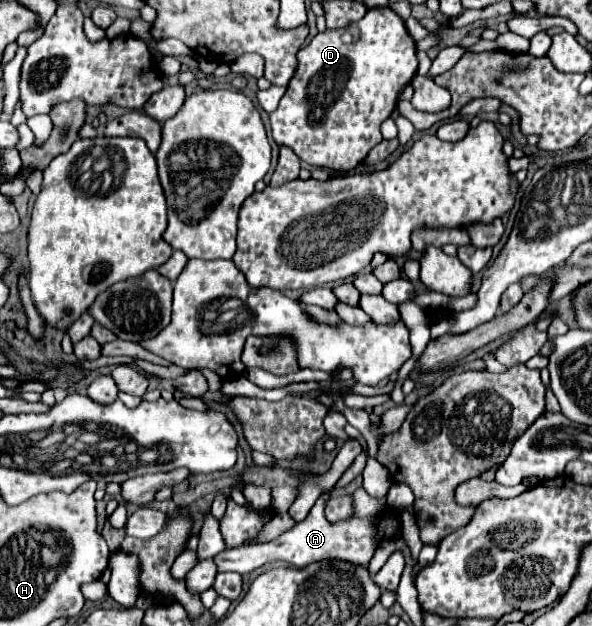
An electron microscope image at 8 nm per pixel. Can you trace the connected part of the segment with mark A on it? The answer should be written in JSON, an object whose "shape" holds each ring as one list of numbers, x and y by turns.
{"shape":[[323,493,315,501,313,509,309,511,309,515,303,521,295,523,291,529,287,529,285,533,281,533,277,539,273,539,269,543,245,545,245,547,227,549,227,551,217,553,213,557,217,571,251,573,253,569,257,569,265,563,275,563,275,561,291,563,295,567,307,567,307,565,317,563,317,561,347,561,347,563,365,567,377,549,377,547,373,547,373,517,345,519,339,523,329,523,323,515,327,501,329,501,329,493]]}

